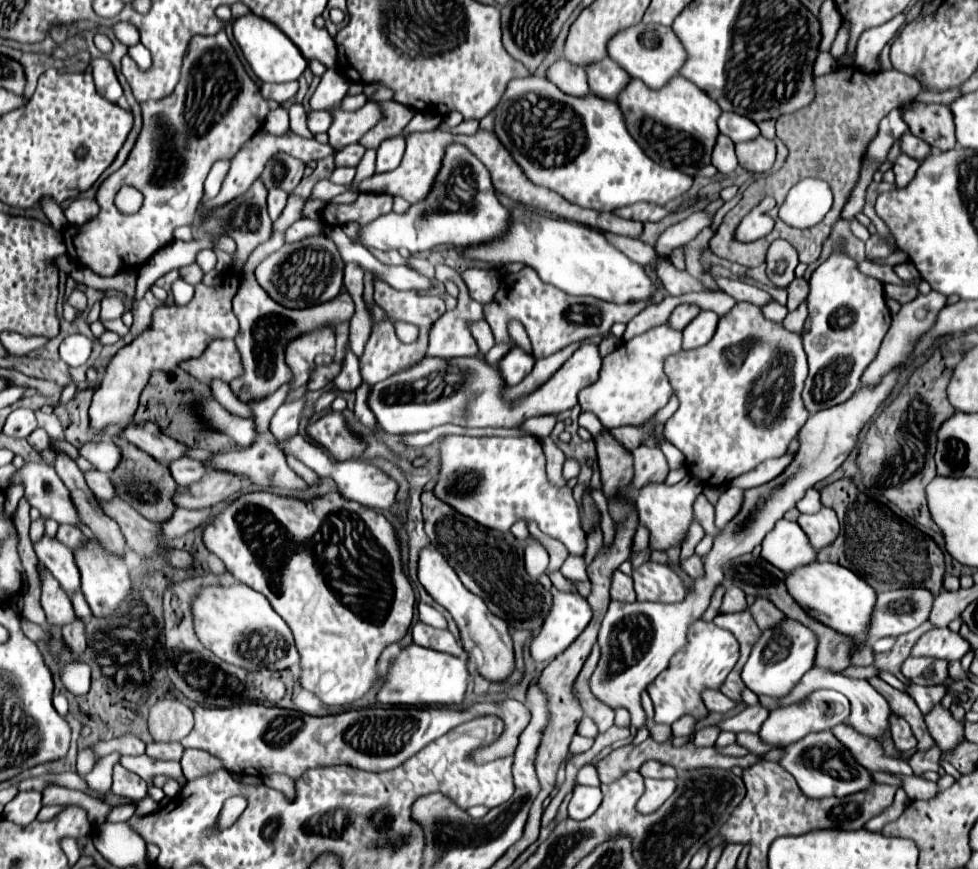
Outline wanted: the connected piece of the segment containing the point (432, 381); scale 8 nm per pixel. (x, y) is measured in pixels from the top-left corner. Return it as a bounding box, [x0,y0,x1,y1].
[369,345,601,433]

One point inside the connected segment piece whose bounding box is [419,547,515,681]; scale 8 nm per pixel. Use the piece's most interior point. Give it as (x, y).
(486, 640)

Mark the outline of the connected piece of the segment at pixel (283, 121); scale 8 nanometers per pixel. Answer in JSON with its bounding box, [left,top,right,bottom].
[263,107,289,135]

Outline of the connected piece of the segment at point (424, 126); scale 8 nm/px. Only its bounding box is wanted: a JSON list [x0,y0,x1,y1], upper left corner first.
[403,113,443,135]

